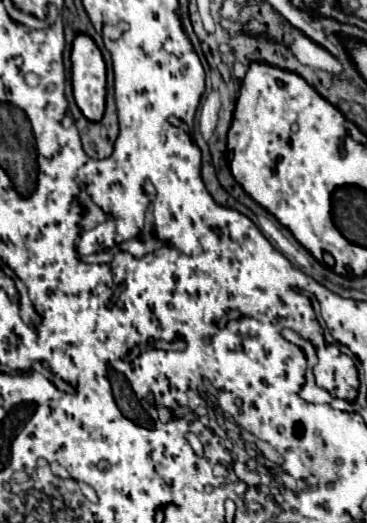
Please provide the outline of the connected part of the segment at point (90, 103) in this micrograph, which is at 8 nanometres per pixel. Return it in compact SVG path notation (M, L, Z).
M78 35L72 45L74 99L88 121L100 121L106 107L106 67L100 49L88 35Z

